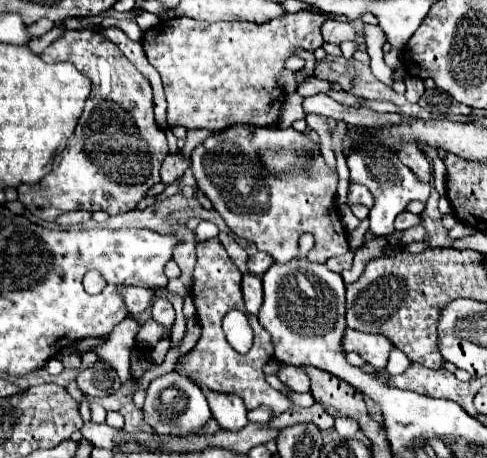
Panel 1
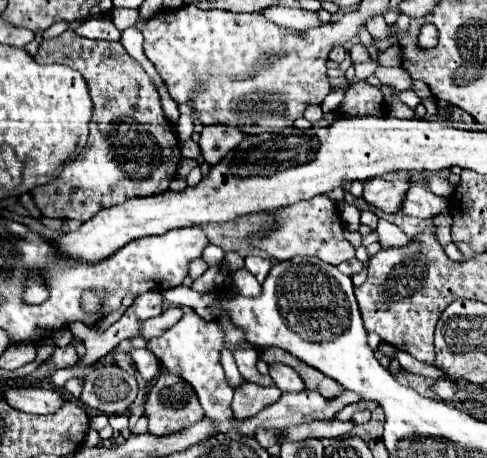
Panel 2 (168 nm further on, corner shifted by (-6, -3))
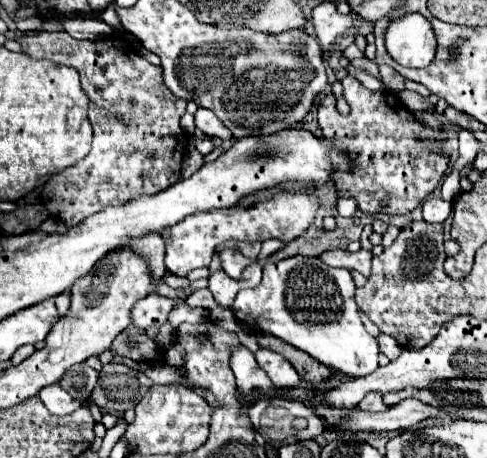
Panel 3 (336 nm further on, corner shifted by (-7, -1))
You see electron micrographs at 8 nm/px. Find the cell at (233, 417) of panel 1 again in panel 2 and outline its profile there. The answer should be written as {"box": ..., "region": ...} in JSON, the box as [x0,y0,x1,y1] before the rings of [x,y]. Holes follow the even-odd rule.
{"box":[232,382,282,418],"region":[[[244,382],[240,388],[234,390],[232,400],[232,412],[234,418],[250,418],[258,414],[258,410],[264,410],[270,402],[276,402],[282,396],[282,392],[276,386],[258,386],[252,382]]]}

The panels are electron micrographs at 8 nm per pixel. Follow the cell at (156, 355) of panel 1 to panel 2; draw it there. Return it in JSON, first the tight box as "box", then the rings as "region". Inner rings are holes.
{"box":[144,370,204,436],"region":[[[164,370],[154,380],[154,384],[150,386],[150,392],[148,392],[148,398],[146,398],[146,404],[144,404],[144,414],[150,420],[148,432],[162,436],[162,434],[172,434],[172,430],[184,430],[186,426],[202,420],[204,408],[200,406],[194,388],[190,388],[190,384],[186,380],[182,380],[176,374]]]}

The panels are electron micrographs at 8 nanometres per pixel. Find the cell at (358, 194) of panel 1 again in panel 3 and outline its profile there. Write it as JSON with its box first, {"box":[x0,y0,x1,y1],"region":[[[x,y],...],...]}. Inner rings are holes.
{"box":[317,76,451,214],"region":[[[353,76],[343,78],[343,98],[351,106],[349,116],[337,112],[337,98],[333,94],[323,96],[317,116],[323,136],[351,160],[351,170],[335,170],[333,182],[339,198],[355,198],[361,212],[367,214],[407,214],[415,210],[425,196],[429,196],[441,178],[445,176],[451,160],[451,152],[445,146],[429,146],[423,140],[433,138],[437,142],[447,140],[441,128],[429,128],[421,124],[407,106],[387,90],[371,92],[361,86]]]}

